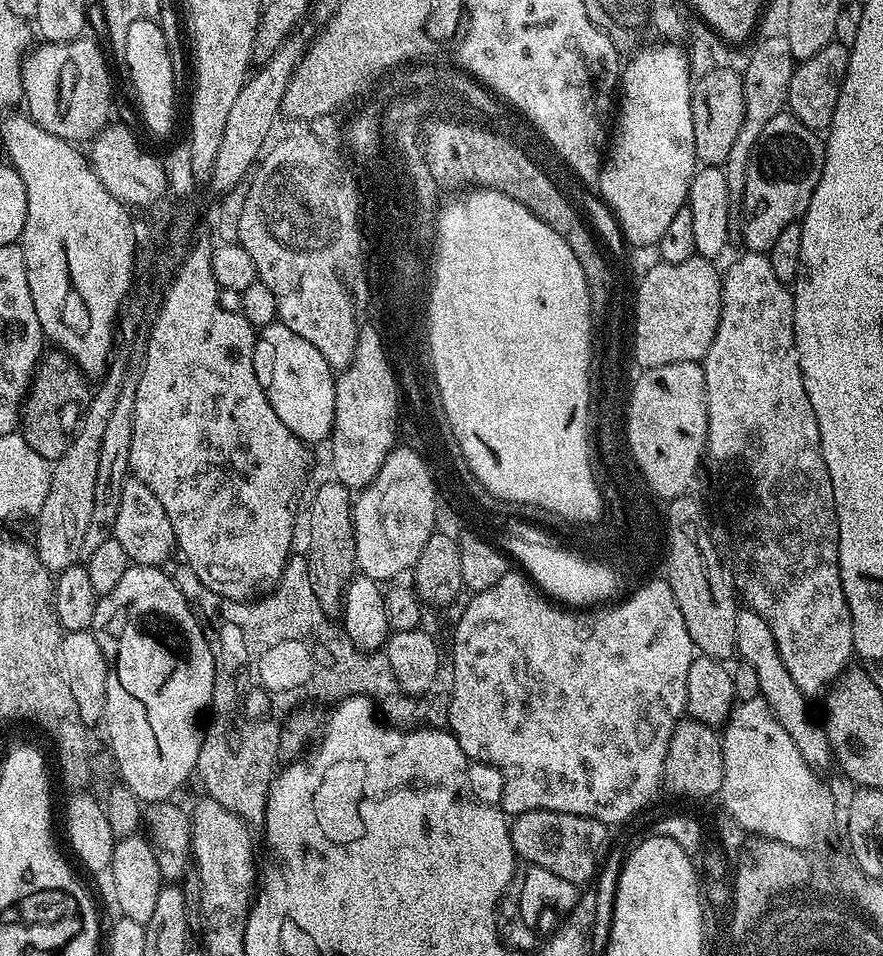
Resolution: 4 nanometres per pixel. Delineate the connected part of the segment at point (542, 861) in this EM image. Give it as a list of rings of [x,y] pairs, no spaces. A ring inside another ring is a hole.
[[[530,810],[515,817],[510,827],[512,845],[521,861],[542,866],[550,870],[550,874],[558,874],[558,878],[566,878],[566,882],[577,886],[587,885],[597,875],[610,847],[609,825],[578,814]]]

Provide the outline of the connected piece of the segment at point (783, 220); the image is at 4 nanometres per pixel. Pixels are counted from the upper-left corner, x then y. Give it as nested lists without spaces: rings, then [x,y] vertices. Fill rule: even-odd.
[[[787,111],[779,112],[770,122],[766,122],[766,130],[758,138],[752,151],[752,157],[746,170],[746,186],[744,197],[738,206],[738,212],[744,215],[744,221],[739,221],[738,230],[744,235],[744,248],[750,252],[767,254],[774,246],[778,234],[786,230],[786,226],[797,223],[806,214],[810,206],[810,198],[814,198],[814,190],[822,178],[824,169],[824,150],[826,144],[811,128],[802,126],[798,118],[794,118]]]

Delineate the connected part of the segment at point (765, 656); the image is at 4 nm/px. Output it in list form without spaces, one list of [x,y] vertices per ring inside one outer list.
[[[744,606],[736,613],[736,650],[739,659],[745,664],[754,666],[758,673],[758,690],[764,701],[770,706],[774,718],[794,738],[794,746],[798,746],[798,754],[806,758],[806,762],[813,770],[833,767],[834,757],[828,736],[824,733],[823,723],[812,721],[808,713],[809,701],[794,686],[794,678],[790,678],[790,670],[786,670],[786,662],[782,662],[782,654],[778,654],[778,644],[774,642],[774,634],[770,634],[770,626],[764,618],[753,612],[751,608]]]

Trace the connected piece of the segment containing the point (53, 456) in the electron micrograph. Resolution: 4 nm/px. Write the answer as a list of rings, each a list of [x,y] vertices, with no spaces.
[[[45,351],[36,366],[28,395],[20,409],[19,431],[26,442],[30,442],[30,446],[34,446],[38,454],[42,454],[42,458],[55,462],[70,446],[89,399],[90,380],[84,375],[84,371],[64,352]]]

